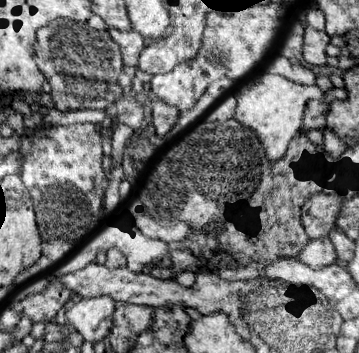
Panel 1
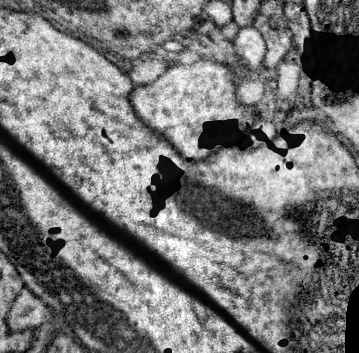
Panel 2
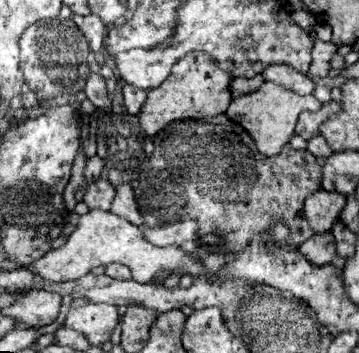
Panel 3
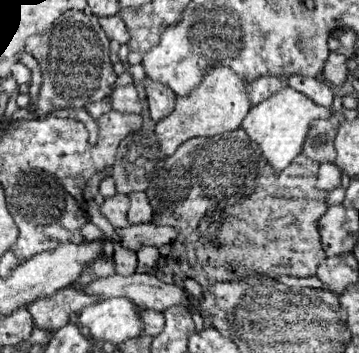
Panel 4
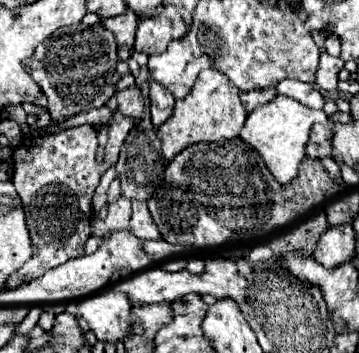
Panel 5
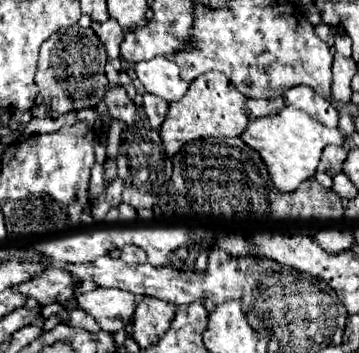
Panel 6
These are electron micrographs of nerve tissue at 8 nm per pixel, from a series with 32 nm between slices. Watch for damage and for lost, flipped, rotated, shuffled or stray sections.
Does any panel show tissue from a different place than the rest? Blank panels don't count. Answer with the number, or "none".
2

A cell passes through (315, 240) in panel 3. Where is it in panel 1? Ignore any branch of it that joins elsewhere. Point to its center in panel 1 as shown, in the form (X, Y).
(319, 252)

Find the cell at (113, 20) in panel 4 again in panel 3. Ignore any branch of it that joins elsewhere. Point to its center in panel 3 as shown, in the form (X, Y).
(94, 29)

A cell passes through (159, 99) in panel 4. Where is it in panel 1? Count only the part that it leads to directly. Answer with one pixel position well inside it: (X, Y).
(166, 117)

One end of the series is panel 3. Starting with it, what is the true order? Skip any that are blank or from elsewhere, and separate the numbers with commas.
3, 6, 1, 5, 4

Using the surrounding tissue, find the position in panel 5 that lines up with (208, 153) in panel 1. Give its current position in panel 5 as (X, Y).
(216, 174)

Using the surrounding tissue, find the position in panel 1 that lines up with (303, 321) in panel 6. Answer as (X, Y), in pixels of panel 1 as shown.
(296, 327)

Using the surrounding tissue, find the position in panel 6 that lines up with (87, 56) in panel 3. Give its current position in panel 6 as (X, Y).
(105, 64)

